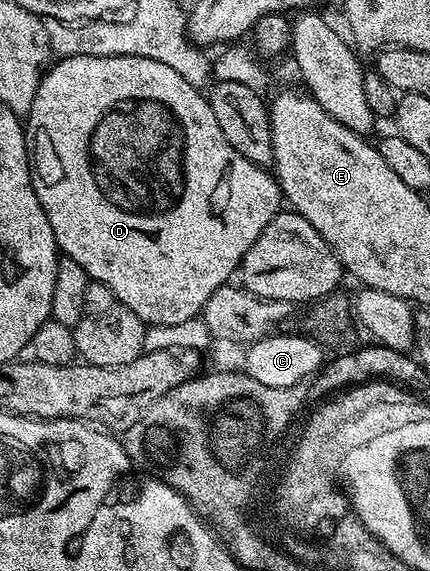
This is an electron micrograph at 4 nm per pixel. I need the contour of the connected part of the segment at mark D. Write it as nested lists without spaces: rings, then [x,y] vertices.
[[[74,56],[73,58],[61,58],[55,64],[57,66],[54,67],[55,65],[53,65],[40,80],[40,87],[34,96],[32,111],[26,116],[26,137],[28,140],[28,167],[32,173],[34,192],[46,212],[46,220],[50,220],[50,228],[54,232],[54,240],[59,253],[70,260],[78,260],[78,264],[82,264],[82,268],[91,281],[105,282],[114,292],[117,303],[137,314],[148,326],[182,324],[186,320],[197,317],[203,311],[206,300],[210,300],[213,292],[219,286],[225,285],[231,279],[228,278],[231,274],[233,277],[239,271],[240,262],[246,256],[246,252],[250,252],[254,240],[258,240],[258,236],[264,231],[266,224],[270,224],[272,218],[280,213],[282,209],[280,183],[265,167],[246,160],[246,156],[242,156],[242,152],[238,152],[229,144],[226,136],[222,136],[222,128],[218,128],[218,120],[214,120],[214,112],[210,108],[207,97],[197,87],[191,86],[186,80],[182,80],[182,76],[178,76],[178,72],[174,72],[174,68],[166,68],[166,64],[162,64],[158,60],[146,60],[142,56]]]

